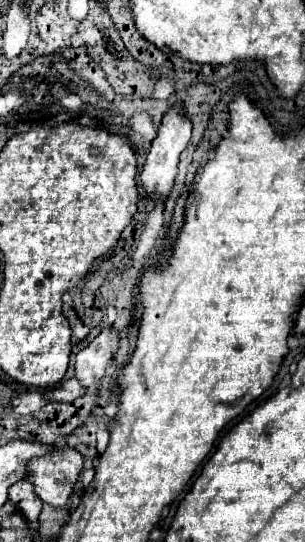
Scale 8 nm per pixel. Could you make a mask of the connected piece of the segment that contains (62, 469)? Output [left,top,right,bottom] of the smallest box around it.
[28,450,82,508]

